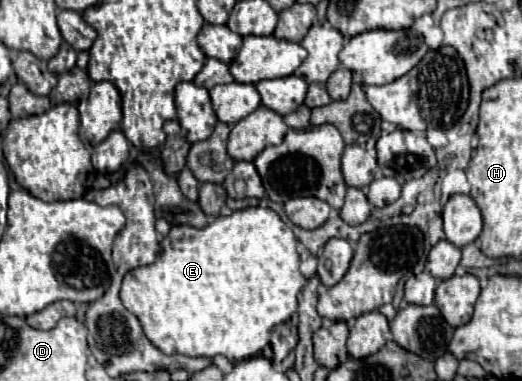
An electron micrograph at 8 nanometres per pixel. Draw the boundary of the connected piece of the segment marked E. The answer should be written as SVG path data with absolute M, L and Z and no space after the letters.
M246 208L230 216L218 216L204 228L174 226L160 242L156 262L124 276L120 300L138 316L146 338L160 352L210 358L222 354L238 362L264 350L270 344L272 328L286 322L296 310L296 298L306 284L298 268L296 246L298 238L292 228L270 208Z

